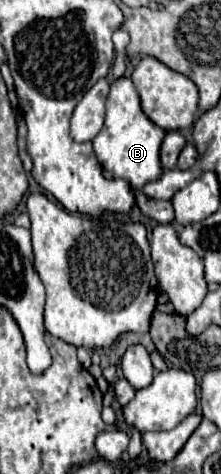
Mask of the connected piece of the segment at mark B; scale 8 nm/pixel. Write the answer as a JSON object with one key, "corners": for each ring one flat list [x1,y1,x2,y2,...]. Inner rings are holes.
{"corners":[[120,78,110,84,110,94,106,102,106,122,100,134,94,138,94,152,100,164,114,172,116,178,132,182,134,188,142,190,144,184,156,182,162,176,160,164,160,146,166,136,166,130,152,124,140,108,138,92,130,78]]}

